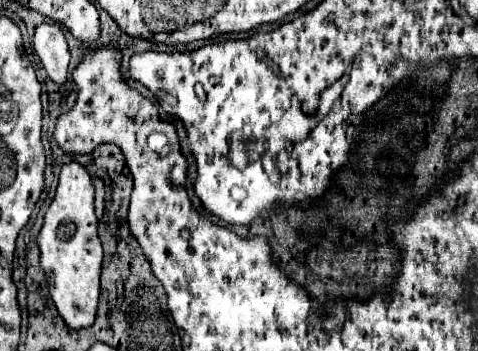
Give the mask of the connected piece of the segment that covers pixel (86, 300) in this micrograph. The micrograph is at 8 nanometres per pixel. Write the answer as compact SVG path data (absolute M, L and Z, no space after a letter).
M77 161L63 165L55 199L45 213L43 229L37 237L41 249L41 267L47 273L53 301L71 329L89 327L95 321L99 301L103 245L97 235L93 193L95 189L91 175L83 165L79 165Z

